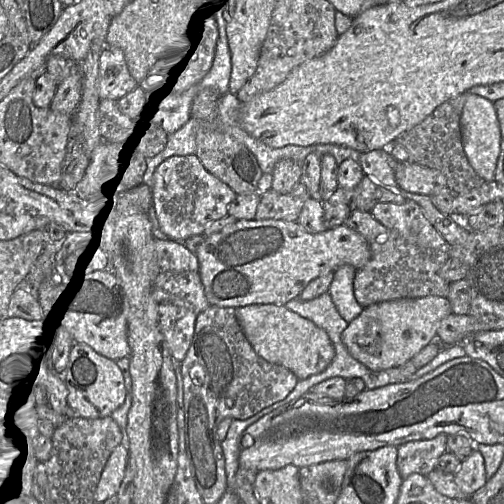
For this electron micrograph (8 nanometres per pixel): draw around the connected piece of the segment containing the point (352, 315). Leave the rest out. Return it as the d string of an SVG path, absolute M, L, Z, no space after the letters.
M342 265L334 272L329 293L339 314L347 322L353 321L363 311L354 295L354 277L356 269L352 265Z

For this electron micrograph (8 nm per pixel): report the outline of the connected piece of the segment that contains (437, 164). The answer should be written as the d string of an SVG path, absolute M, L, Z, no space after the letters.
M469 93L443 103L420 124L401 134L395 141L395 144L401 145L409 153L407 162L442 172L446 176L448 189L455 195L468 193L485 183L470 165L462 144L461 115L467 94Z

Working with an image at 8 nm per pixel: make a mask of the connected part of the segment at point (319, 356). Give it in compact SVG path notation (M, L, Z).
M253 304L236 309L236 317L255 352L266 361L283 366L299 380L324 371L335 356L327 332L285 305Z

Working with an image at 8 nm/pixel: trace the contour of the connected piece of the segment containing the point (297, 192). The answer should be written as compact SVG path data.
M301 181L287 194L280 194L271 188L260 197L255 218L297 222L309 198L308 190Z

